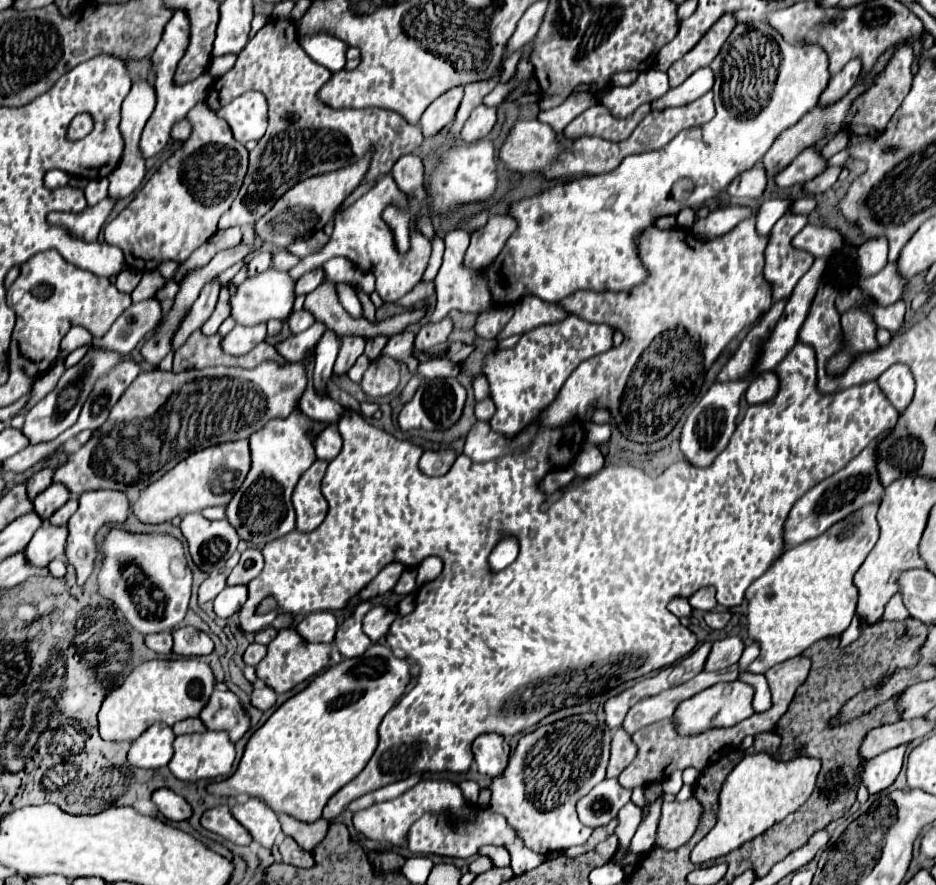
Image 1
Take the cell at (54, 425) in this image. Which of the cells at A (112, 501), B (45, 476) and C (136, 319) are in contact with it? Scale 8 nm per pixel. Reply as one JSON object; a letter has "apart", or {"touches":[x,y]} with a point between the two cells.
{"A":"apart","B":"apart","C":{"touches":[110,350]}}

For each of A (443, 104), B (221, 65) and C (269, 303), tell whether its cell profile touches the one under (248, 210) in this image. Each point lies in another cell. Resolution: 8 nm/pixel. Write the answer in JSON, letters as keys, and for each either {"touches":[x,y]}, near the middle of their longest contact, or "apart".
{"A":{"touches":[420,131]},"B":{"touches":[227,71]},"C":"apart"}

